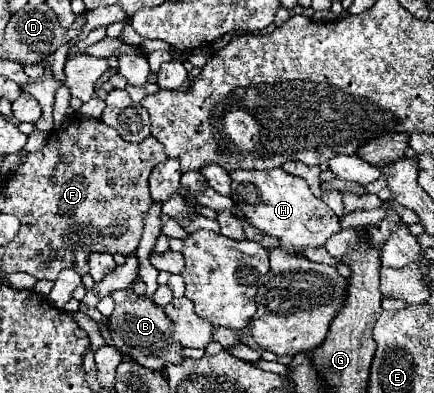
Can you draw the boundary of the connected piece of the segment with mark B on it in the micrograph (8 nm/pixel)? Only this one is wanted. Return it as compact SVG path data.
M133 290L111 292L111 298L115 300L115 310L109 318L111 336L113 336L113 346L121 354L133 358L137 364L151 370L163 370L167 364L179 364L183 360L181 356L183 348L171 338L171 322L161 306L153 304L147 296L137 296Z

